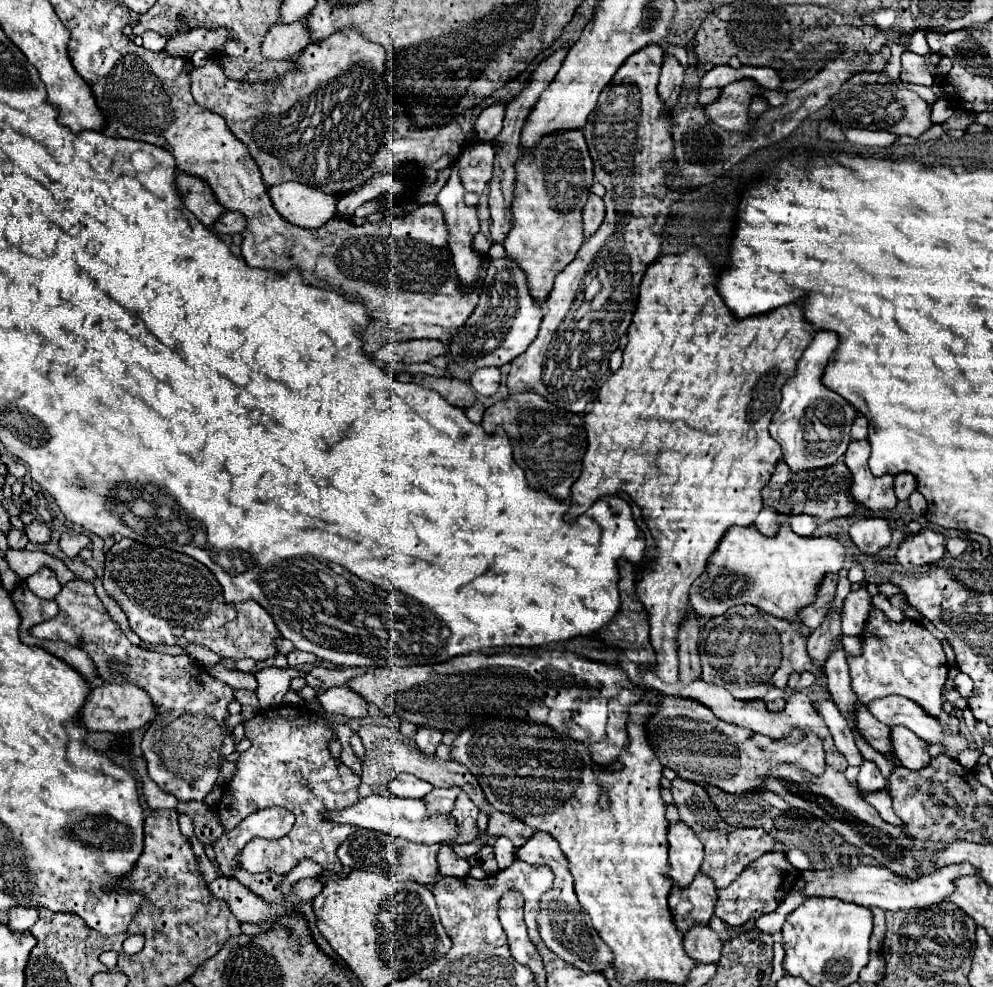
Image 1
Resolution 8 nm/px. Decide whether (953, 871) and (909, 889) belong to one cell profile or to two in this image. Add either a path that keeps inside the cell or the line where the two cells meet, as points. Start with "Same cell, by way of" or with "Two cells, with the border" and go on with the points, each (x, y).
Same cell, by way of (946, 874), (943, 888)

